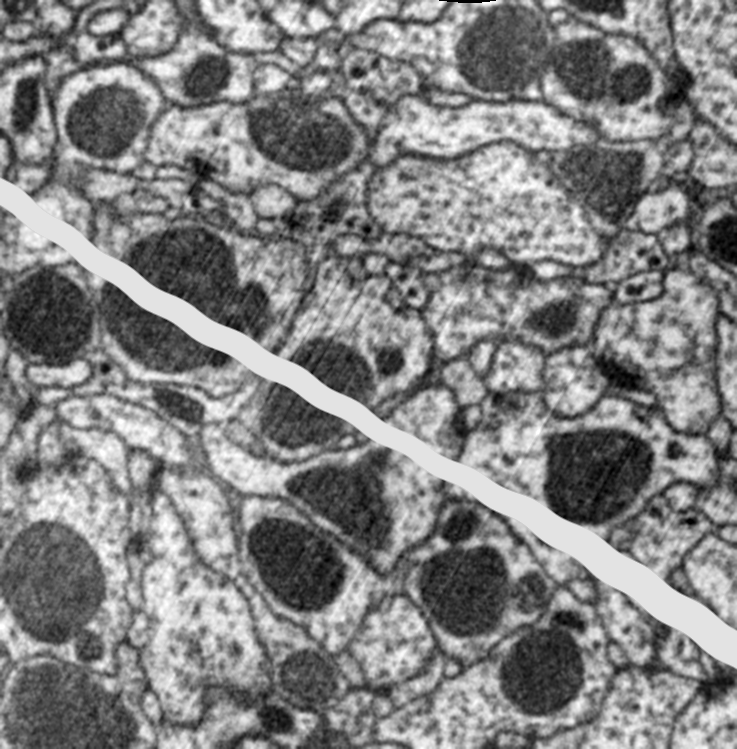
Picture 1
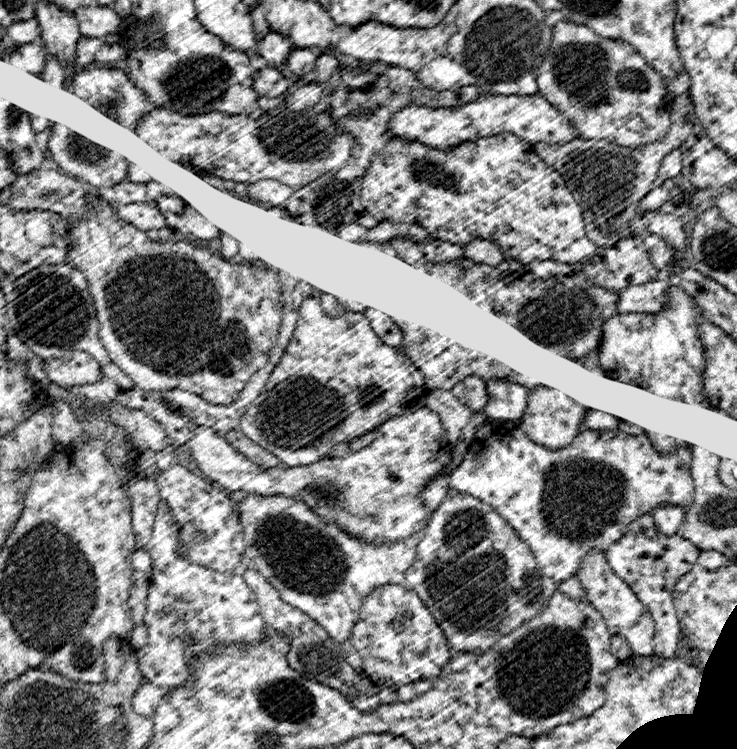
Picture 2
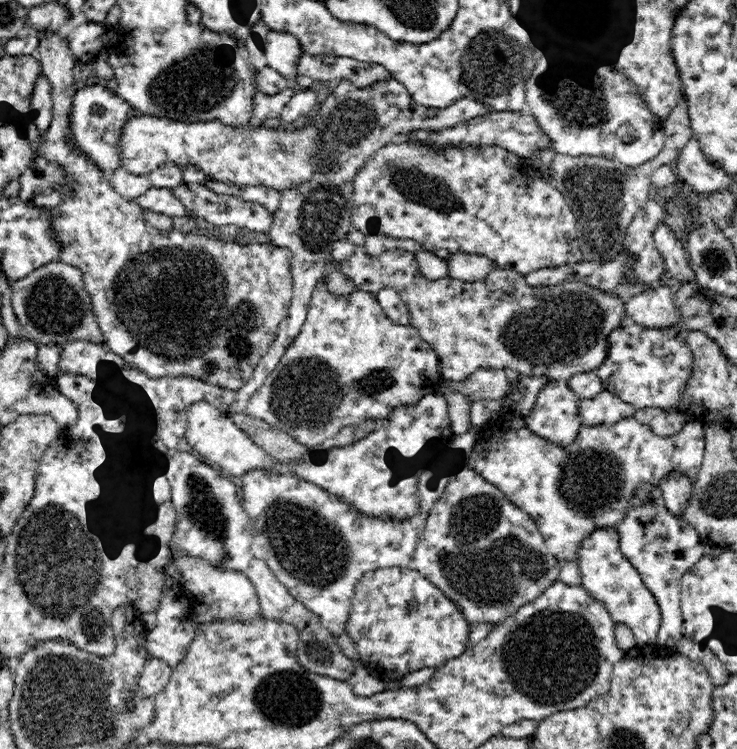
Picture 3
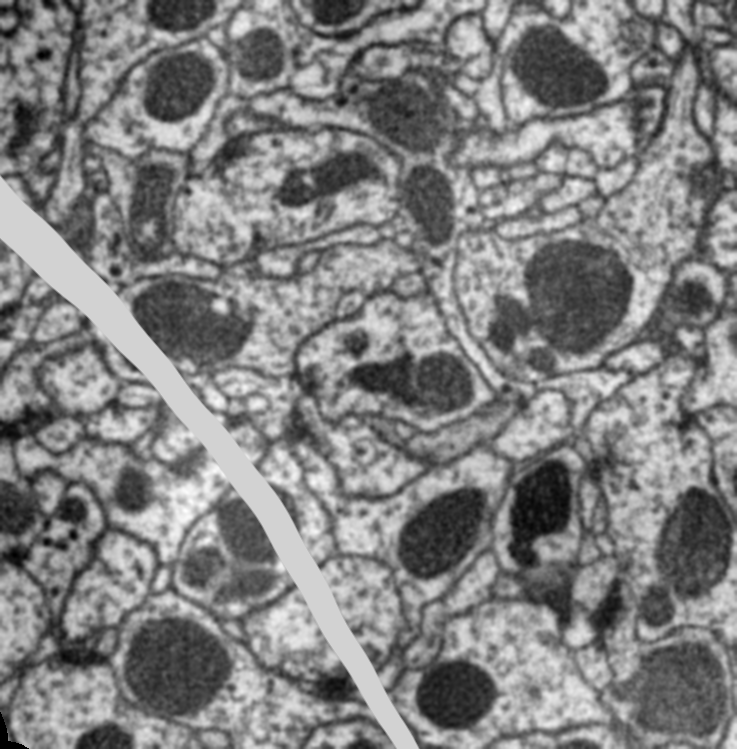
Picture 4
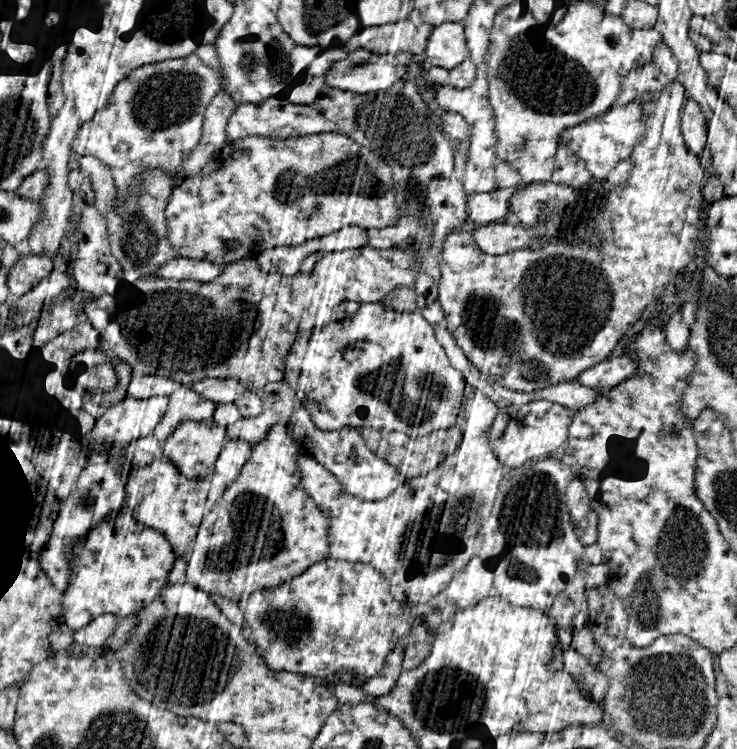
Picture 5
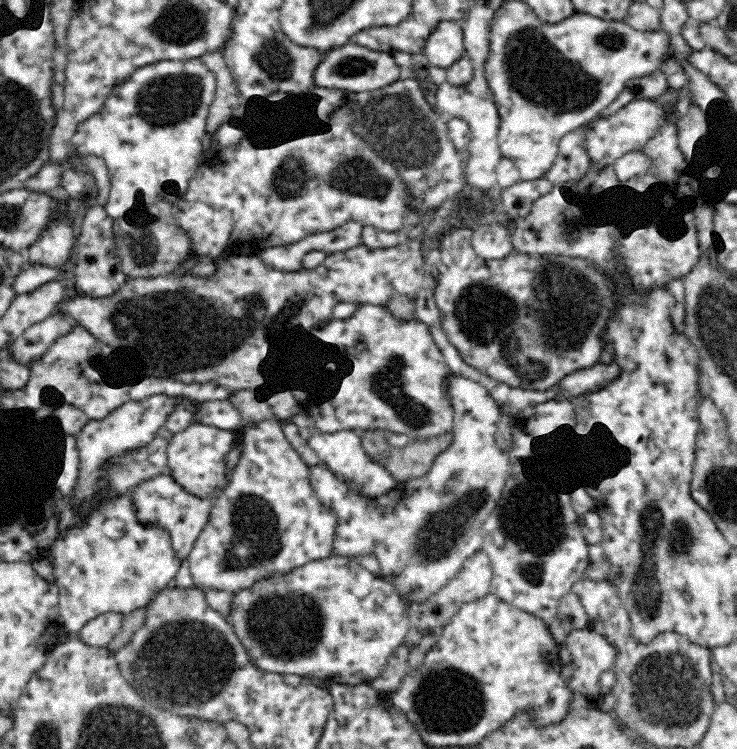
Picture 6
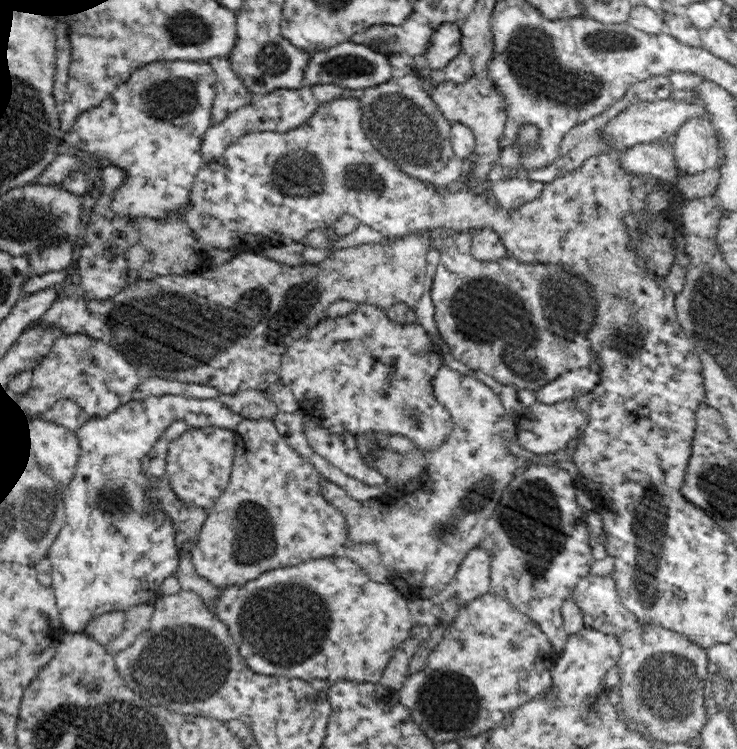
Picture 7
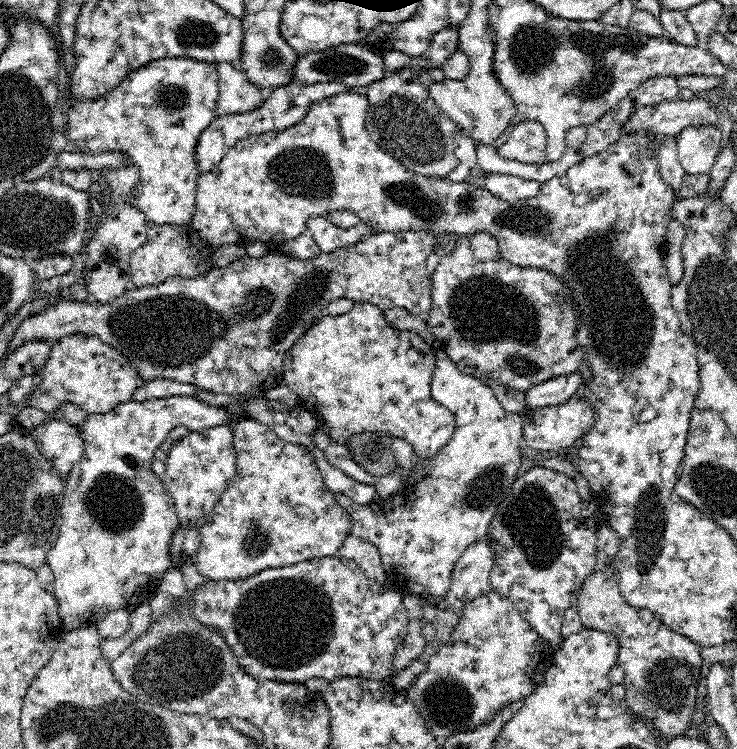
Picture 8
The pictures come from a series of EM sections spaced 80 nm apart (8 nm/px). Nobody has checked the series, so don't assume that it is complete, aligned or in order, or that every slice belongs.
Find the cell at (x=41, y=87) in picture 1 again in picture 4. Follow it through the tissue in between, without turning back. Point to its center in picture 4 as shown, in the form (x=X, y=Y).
(x=736, y=72)

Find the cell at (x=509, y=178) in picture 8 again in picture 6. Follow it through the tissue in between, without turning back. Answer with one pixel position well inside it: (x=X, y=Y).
(x=517, y=200)

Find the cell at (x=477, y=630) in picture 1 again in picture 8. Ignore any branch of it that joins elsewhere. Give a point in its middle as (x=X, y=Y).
(x=278, y=512)

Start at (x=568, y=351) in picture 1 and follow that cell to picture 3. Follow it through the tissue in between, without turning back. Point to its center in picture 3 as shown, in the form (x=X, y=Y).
(x=554, y=416)

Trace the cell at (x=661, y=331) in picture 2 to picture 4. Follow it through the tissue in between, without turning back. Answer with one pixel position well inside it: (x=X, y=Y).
(x=78, y=381)

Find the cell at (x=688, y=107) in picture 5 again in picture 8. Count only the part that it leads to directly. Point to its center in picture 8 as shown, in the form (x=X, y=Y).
(x=699, y=147)

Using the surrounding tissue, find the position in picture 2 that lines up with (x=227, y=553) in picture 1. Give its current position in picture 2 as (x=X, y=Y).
(x=231, y=550)

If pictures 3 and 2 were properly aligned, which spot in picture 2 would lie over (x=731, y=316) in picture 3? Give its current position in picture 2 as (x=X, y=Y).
(x=735, y=309)

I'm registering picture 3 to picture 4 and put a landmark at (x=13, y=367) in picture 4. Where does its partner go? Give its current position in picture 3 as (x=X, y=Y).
(x=708, y=355)

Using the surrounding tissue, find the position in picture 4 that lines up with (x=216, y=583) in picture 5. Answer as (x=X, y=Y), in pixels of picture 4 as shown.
(x=205, y=591)

